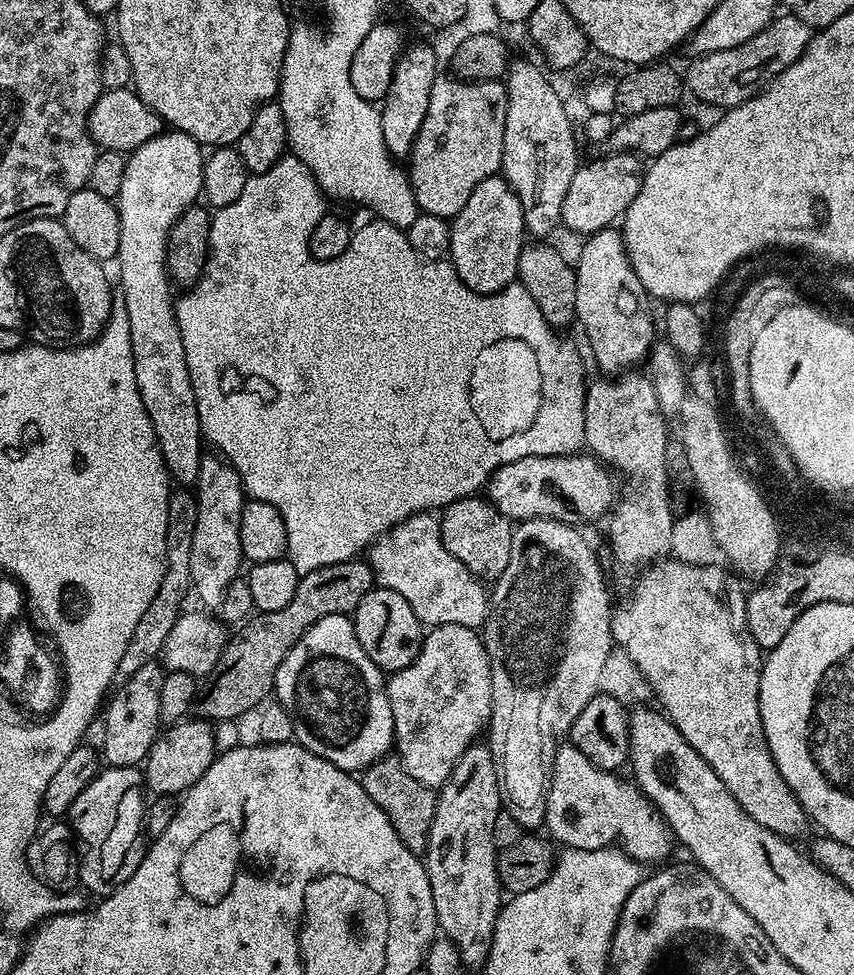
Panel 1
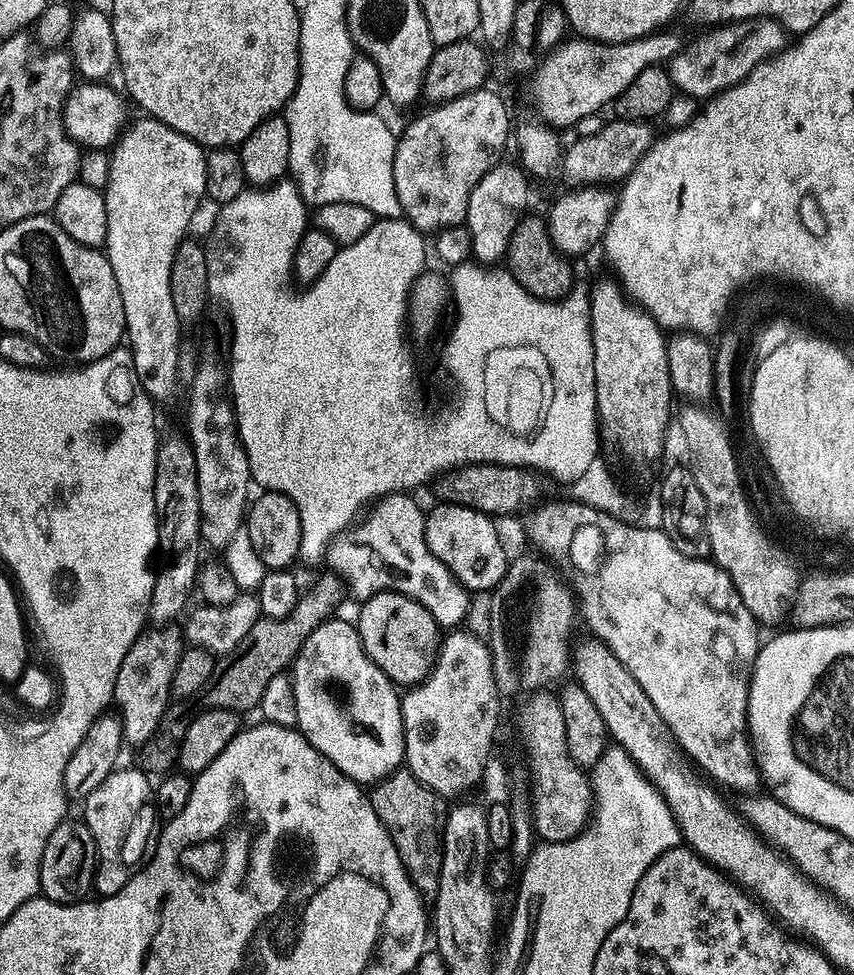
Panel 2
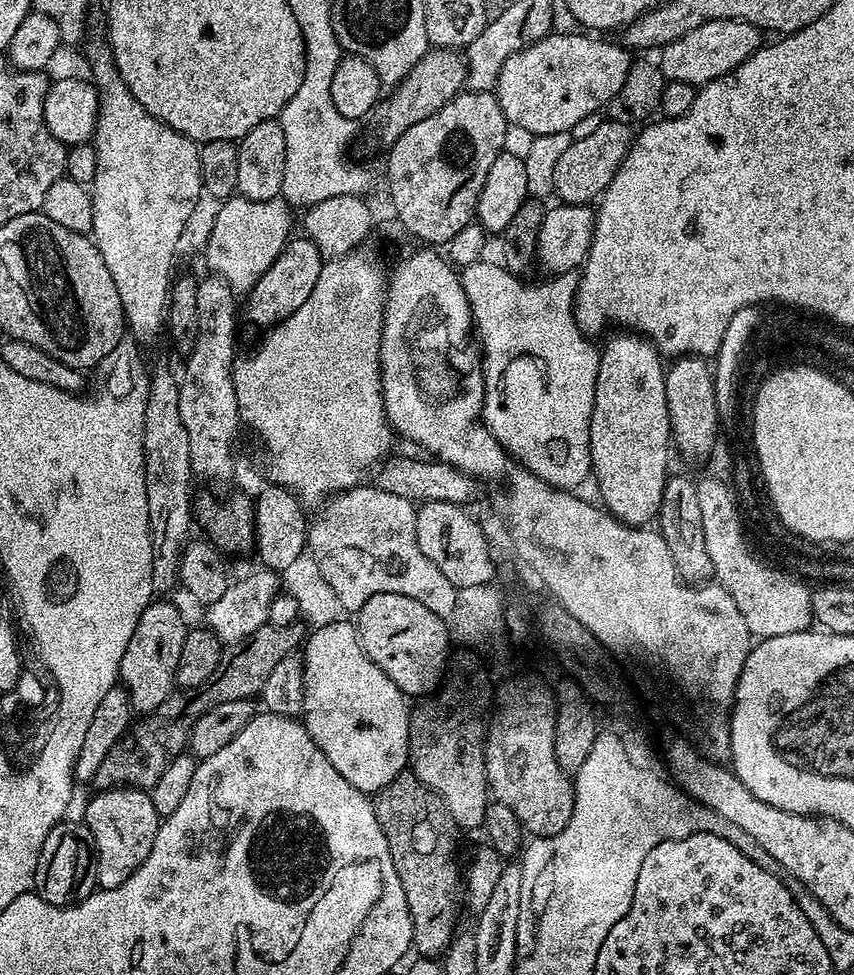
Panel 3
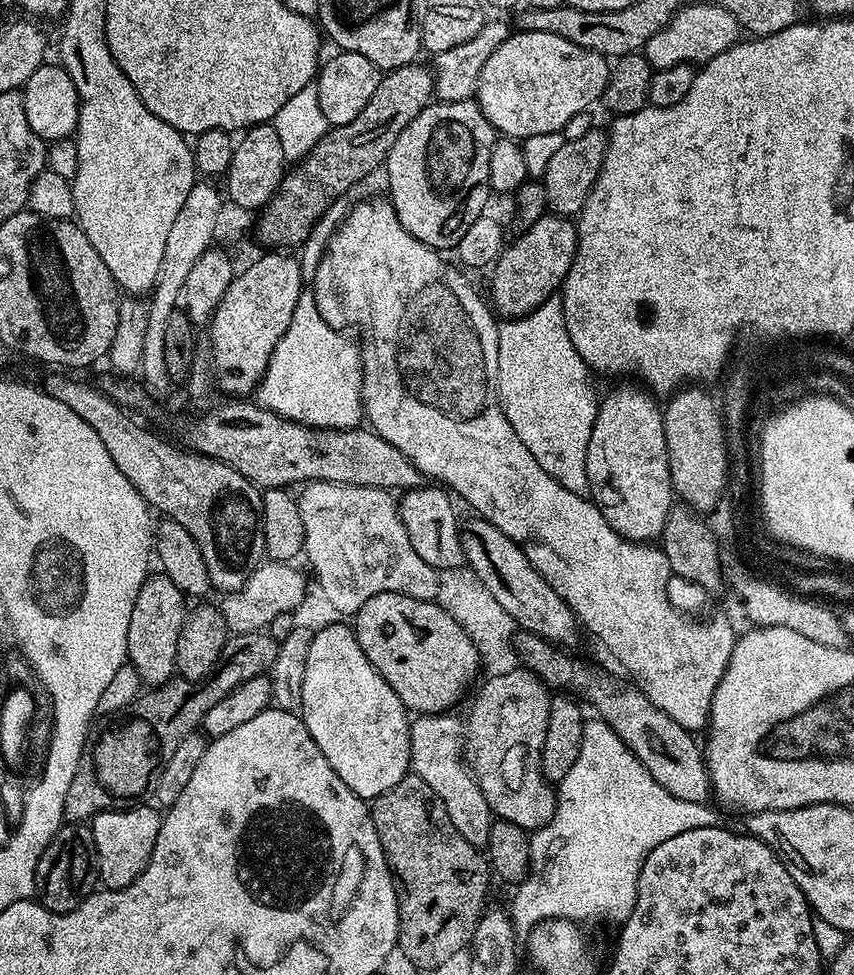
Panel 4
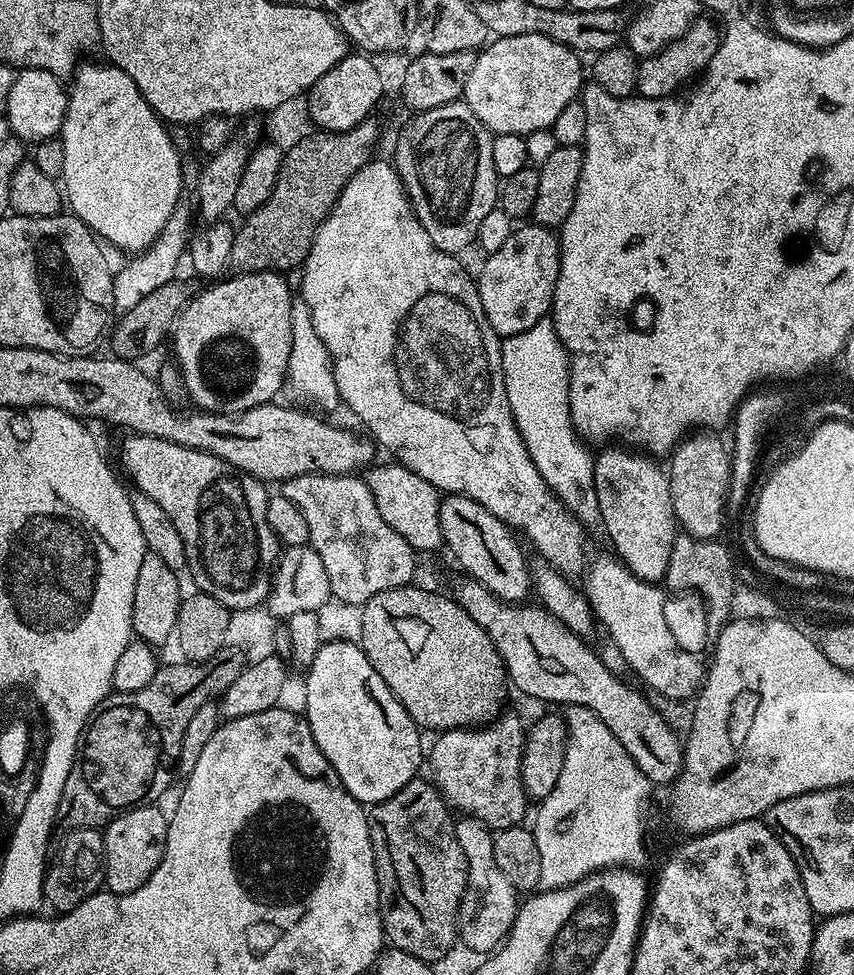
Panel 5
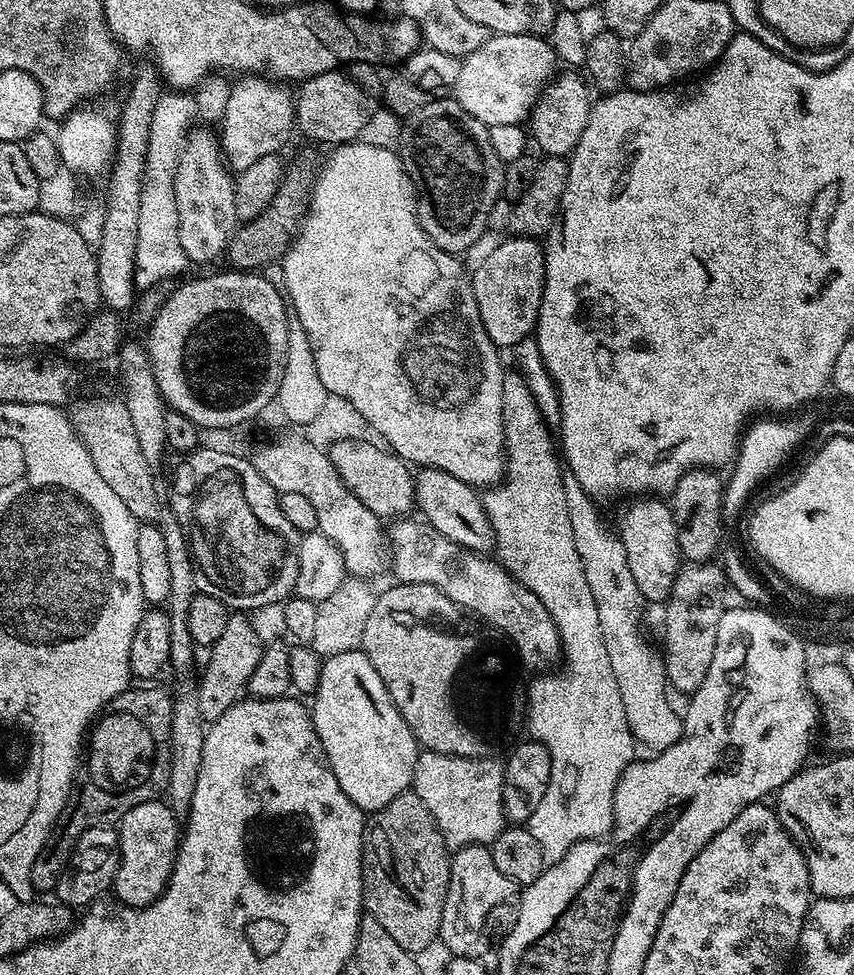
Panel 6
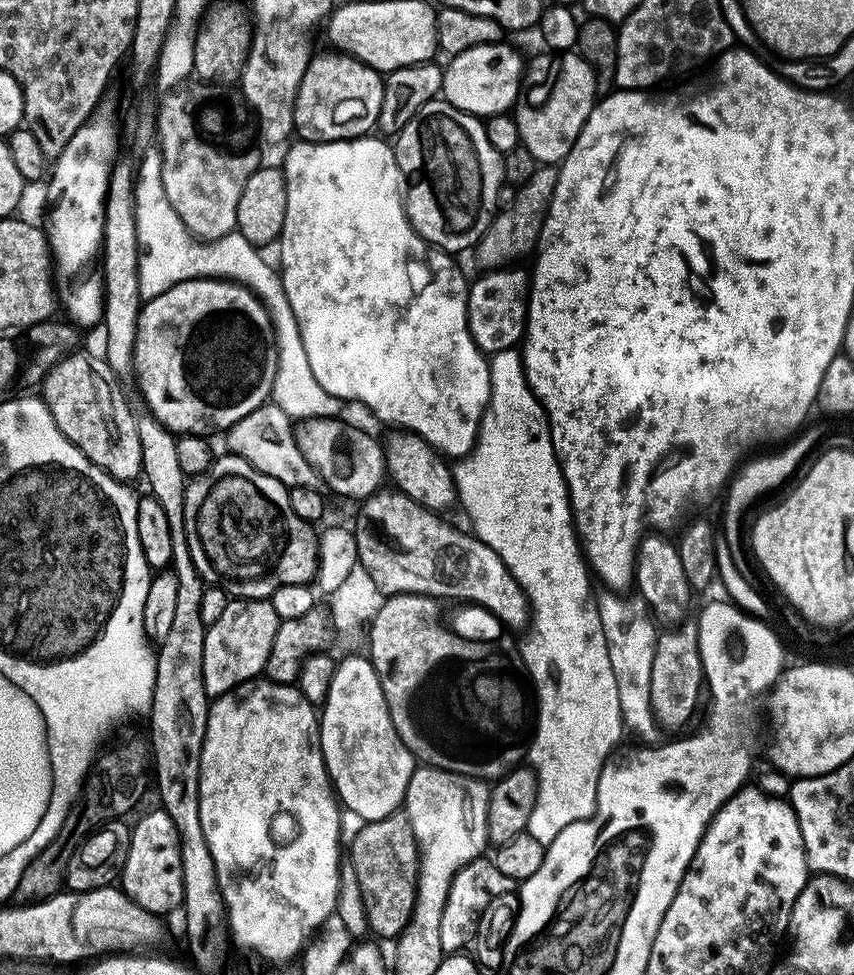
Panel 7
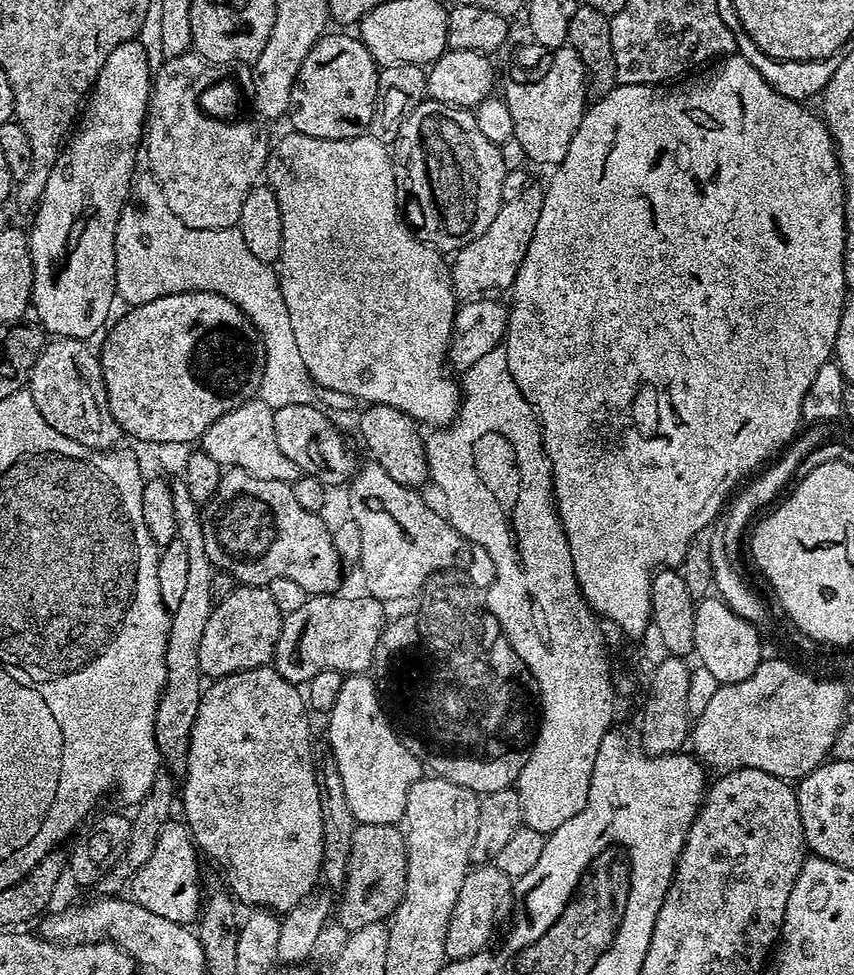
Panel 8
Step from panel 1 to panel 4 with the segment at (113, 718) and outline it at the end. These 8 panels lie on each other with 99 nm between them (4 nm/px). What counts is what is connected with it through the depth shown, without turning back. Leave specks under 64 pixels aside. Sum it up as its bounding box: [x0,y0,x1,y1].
[127,574,186,686]

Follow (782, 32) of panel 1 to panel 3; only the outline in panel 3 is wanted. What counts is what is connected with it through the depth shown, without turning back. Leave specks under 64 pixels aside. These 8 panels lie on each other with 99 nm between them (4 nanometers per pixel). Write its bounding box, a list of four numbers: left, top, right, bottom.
[658,20,762,86]

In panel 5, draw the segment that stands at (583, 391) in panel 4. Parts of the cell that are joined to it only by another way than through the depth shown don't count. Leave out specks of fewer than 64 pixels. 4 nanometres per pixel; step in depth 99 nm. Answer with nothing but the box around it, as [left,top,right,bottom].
[500,318,603,529]

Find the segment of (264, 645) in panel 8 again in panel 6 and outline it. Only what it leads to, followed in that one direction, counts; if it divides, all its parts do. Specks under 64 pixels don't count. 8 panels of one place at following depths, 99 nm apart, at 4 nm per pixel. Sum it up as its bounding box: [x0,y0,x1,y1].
[194,614,264,722]

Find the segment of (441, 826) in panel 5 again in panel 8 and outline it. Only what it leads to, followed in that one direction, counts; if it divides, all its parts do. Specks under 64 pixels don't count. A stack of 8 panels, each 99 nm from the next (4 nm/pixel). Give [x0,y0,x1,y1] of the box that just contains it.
[338,823,407,933]

